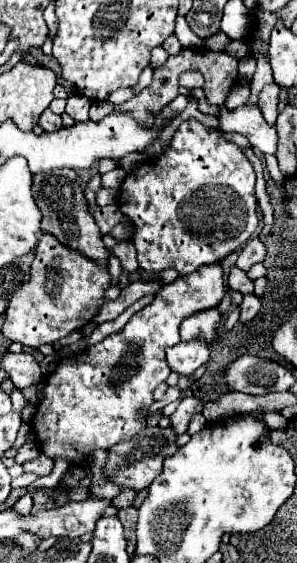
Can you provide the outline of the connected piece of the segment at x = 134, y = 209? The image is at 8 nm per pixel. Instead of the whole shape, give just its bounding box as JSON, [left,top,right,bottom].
[120,119,256,275]

